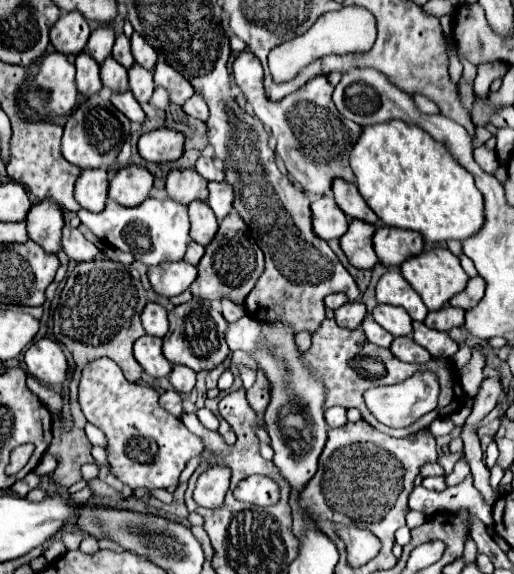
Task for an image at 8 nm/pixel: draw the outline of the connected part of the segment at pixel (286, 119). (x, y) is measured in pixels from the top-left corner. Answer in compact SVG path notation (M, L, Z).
M240 52L237 55L234 78L252 104L254 114L264 122L264 126L270 126L272 138L276 138L276 154L284 160L290 176L306 194L322 196L326 190L330 190L332 180L336 178L354 182L354 172L348 164L348 152L352 150L356 136L360 136L362 126L352 120L344 120L344 116L336 112L336 106L332 104L334 86L326 76L316 76L304 88L300 88L300 98L284 98L274 104L270 104L264 92L262 64L253 53Z

